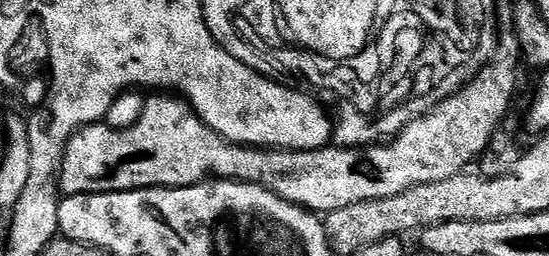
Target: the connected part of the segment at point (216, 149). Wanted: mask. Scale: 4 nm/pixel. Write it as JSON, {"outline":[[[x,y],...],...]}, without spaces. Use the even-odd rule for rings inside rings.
{"outline":[[[501,30],[498,35],[498,46],[492,58],[485,62],[480,68],[481,71],[465,85],[461,91],[456,91],[453,95],[445,94],[443,98],[437,102],[431,109],[425,110],[419,119],[413,119],[399,131],[394,137],[387,141],[388,147],[383,147],[383,142],[376,141],[372,147],[364,147],[365,145],[329,145],[319,147],[313,151],[290,151],[287,149],[273,149],[270,147],[244,147],[240,143],[231,143],[229,139],[224,139],[210,125],[206,125],[206,121],[202,121],[196,115],[196,110],[192,108],[188,100],[183,97],[177,97],[172,93],[152,93],[148,100],[144,103],[144,108],[140,111],[136,123],[132,123],[129,127],[107,127],[107,122],[101,121],[91,123],[88,127],[82,127],[75,131],[72,140],[68,142],[68,148],[64,154],[62,161],[62,169],[60,170],[60,189],[64,195],[93,195],[94,193],[110,193],[111,191],[141,191],[147,187],[193,187],[196,183],[203,183],[211,179],[237,179],[240,183],[253,183],[254,185],[262,185],[266,189],[270,189],[278,197],[282,197],[286,201],[290,201],[294,205],[304,207],[307,211],[315,211],[317,213],[327,213],[334,209],[343,209],[345,205],[358,205],[358,201],[374,201],[382,197],[390,197],[394,193],[402,193],[406,189],[410,189],[414,185],[422,185],[430,181],[446,181],[446,177],[454,177],[455,175],[465,174],[469,170],[468,167],[477,162],[480,156],[484,154],[484,150],[490,145],[490,141],[494,137],[496,131],[501,130],[504,118],[508,115],[508,109],[512,105],[512,98],[516,95],[516,66],[521,66],[522,56],[520,53],[520,40],[516,38],[511,30]]]}

